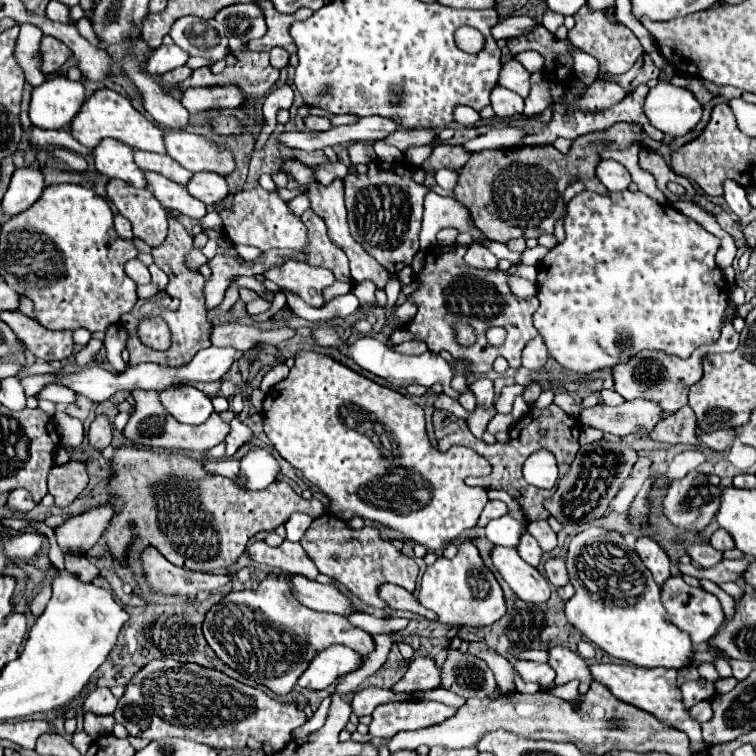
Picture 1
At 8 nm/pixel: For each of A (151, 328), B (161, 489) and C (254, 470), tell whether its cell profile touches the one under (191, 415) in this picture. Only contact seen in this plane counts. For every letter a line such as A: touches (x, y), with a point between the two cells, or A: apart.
A: apart
B: apart
C: apart

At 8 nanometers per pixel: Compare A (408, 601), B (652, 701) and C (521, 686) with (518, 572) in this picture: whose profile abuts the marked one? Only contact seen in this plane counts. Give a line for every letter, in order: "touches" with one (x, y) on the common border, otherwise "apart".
A: apart
B: apart
C: apart

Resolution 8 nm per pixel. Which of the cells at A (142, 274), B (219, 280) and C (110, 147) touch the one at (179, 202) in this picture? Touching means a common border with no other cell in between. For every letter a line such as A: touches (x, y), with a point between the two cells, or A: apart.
A: apart
B: apart
C: touches (146, 179)

